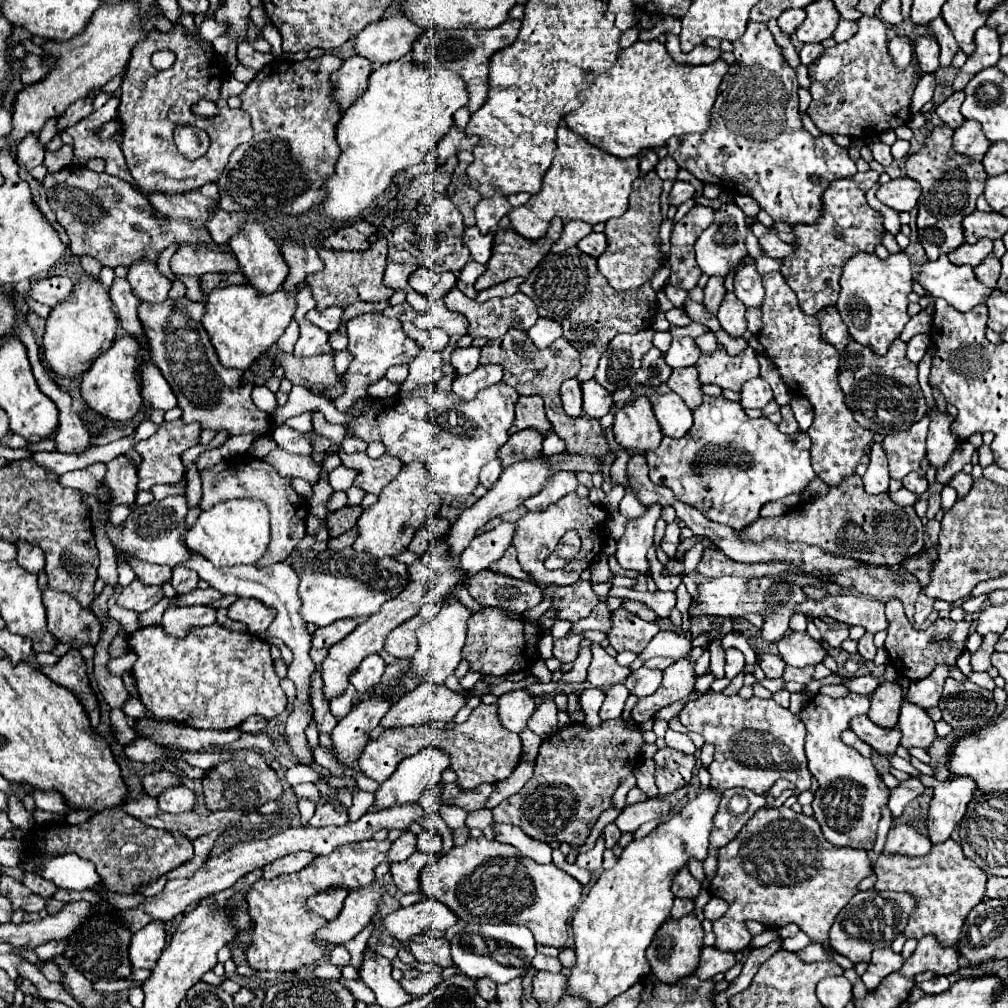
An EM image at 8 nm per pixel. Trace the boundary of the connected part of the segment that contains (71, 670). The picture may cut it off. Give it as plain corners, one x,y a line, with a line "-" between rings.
70,650
66,656
60,658
56,666
42,666
42,672
48,674
48,678
64,688
68,688
78,702
84,706
90,718
90,726
98,726
98,700
94,690
88,682
88,668
78,650

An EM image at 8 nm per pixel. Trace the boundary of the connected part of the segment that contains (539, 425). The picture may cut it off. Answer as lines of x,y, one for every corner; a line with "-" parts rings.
520,396
516,402
516,418
510,428
510,434
526,428
540,430
540,434
544,436
550,430
550,422
544,414
544,404
540,396

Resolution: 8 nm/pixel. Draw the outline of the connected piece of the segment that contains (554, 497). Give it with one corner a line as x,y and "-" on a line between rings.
556,472
548,484
544,486
544,490
540,490
540,494
528,498
524,502
524,506
532,512
540,512
546,510
552,502
558,502
562,496
566,496
568,492
574,492
578,486
576,474
574,472

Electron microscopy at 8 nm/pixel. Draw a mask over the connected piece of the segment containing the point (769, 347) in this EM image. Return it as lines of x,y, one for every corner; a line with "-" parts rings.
780,272
764,274
766,298
762,302
762,330
758,334
766,356
776,364
784,384
792,392
806,396
814,408
814,424
808,428
812,438
812,466
820,480
828,486
836,486
842,478
854,474
856,464
864,454
864,446
872,442
872,432
854,422
852,412
844,406
844,394
838,384
838,350
828,346
820,334
820,322
816,316
808,316
800,310
796,294
784,282

